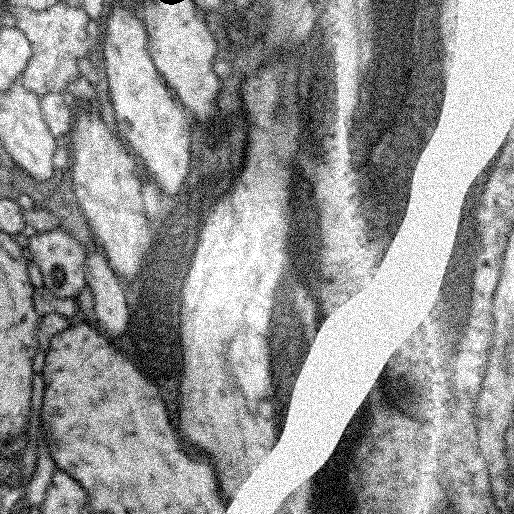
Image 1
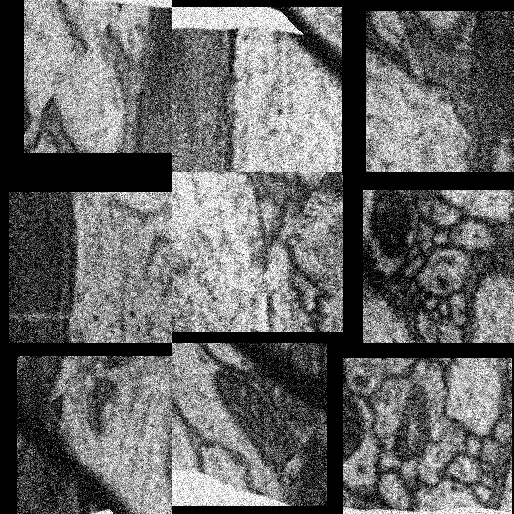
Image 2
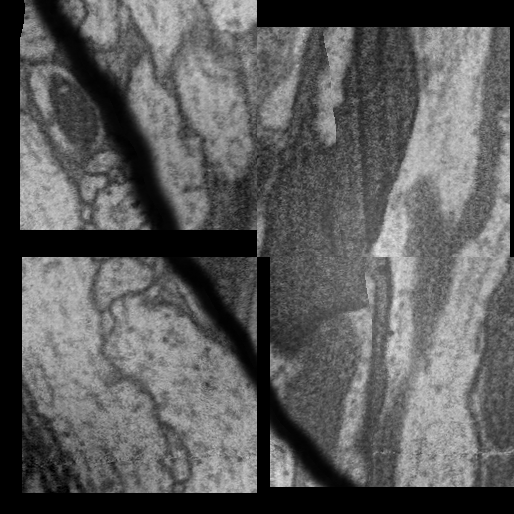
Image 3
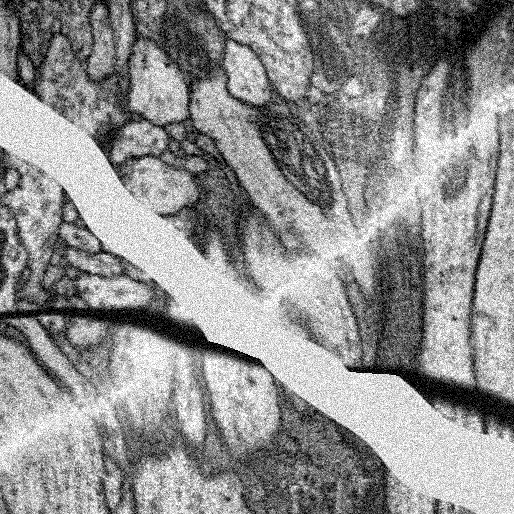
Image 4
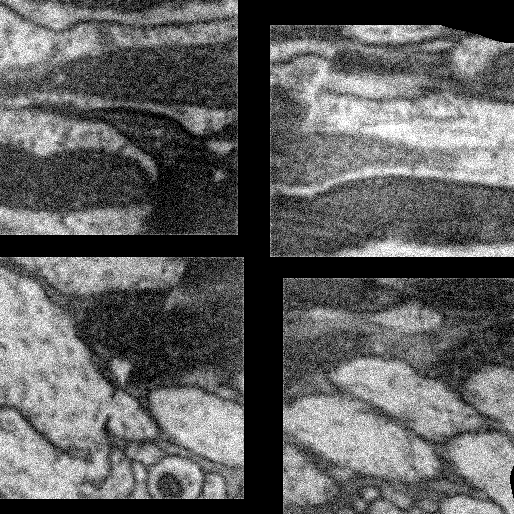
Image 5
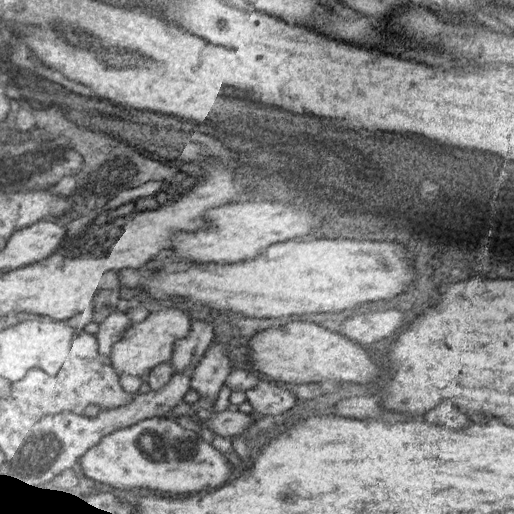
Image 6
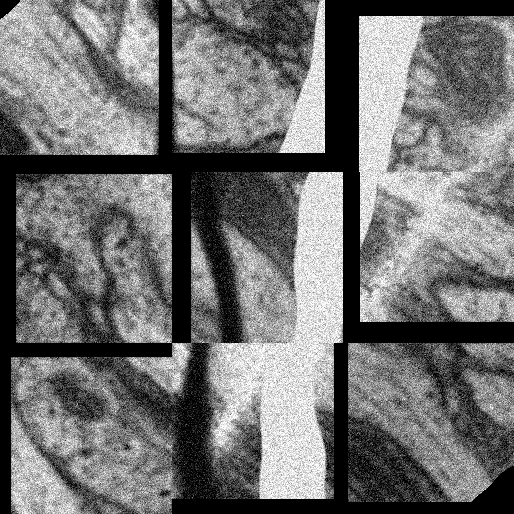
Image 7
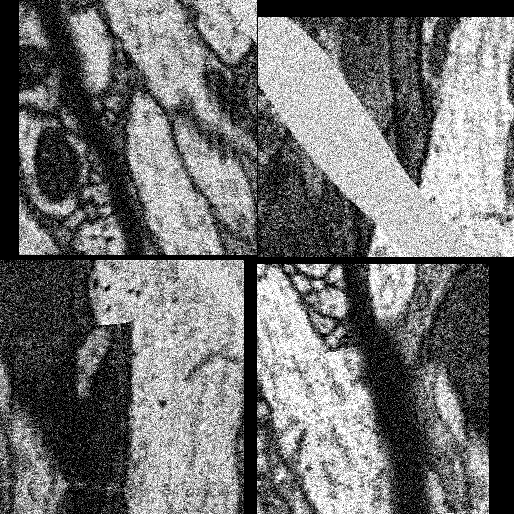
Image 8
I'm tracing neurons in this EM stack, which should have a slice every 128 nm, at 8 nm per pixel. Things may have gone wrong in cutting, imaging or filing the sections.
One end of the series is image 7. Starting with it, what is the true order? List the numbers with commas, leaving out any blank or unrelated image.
7, 1, 5, 3, 8, 2, 6, 4

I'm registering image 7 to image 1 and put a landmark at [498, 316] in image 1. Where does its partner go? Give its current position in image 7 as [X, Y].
[68, 420]

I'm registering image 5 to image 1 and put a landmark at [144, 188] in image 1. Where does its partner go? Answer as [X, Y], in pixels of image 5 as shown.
[305, 446]

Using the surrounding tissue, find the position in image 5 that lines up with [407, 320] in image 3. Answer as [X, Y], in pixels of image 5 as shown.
[104, 95]

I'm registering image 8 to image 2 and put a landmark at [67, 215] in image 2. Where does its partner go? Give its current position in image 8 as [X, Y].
[124, 387]

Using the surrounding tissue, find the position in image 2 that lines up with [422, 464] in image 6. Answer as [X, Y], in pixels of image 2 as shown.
[229, 309]

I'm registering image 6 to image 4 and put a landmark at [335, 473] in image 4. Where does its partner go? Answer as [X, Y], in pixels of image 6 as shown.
[490, 194]

